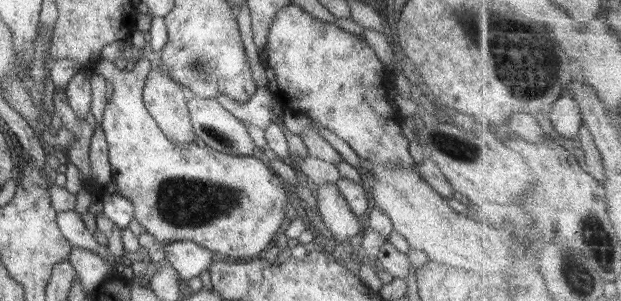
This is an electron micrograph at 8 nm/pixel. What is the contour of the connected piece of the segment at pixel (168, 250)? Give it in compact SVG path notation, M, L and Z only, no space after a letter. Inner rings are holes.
M180 240L163 243L162 246L164 258L182 283L197 277L211 264L212 252L194 242Z

